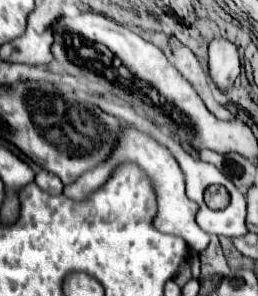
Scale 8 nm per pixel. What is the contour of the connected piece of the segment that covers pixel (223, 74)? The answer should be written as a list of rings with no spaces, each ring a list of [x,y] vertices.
[[[214,39],[210,43],[210,77],[214,85],[222,91],[228,91],[238,75],[240,75],[240,59],[236,47],[230,41]]]

